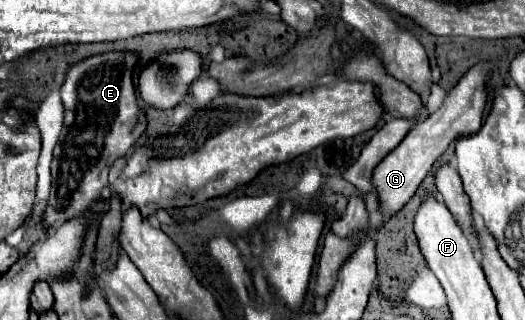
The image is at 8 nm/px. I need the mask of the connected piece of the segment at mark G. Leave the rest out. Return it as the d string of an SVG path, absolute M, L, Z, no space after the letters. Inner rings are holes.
M487 63L475 65L461 81L459 85L445 97L443 105L429 115L425 121L419 121L405 139L375 167L371 175L371 183L375 187L377 199L379 199L379 211L381 211L381 223L393 217L405 203L415 195L417 187L429 173L431 165L443 155L443 151L449 147L449 143L455 137L475 133L481 127L481 117L485 109L485 73L489 71Z

